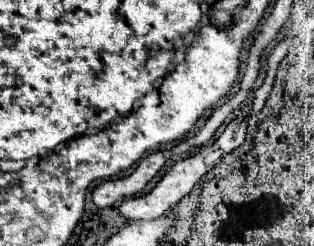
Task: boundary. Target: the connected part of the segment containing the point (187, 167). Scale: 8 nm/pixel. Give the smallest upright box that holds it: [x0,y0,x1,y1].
[119,117,247,221]

